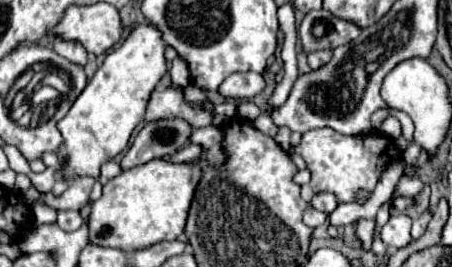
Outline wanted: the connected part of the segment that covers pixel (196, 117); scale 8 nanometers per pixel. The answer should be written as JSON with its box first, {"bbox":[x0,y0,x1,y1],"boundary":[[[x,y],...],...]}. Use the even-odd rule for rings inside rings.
{"bbox":[145,87,211,129],"boundary":[[[167,87],[167,89],[155,89],[153,97],[145,111],[145,121],[161,121],[161,119],[183,119],[191,125],[191,129],[207,127],[211,123],[211,113],[197,111],[191,105],[185,103],[183,91]]]}

